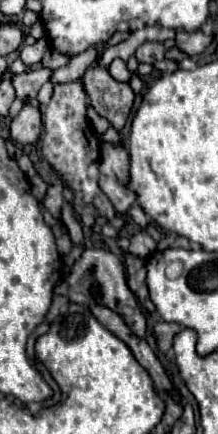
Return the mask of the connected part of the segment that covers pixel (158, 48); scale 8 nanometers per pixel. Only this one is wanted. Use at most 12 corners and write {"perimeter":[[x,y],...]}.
{"perimeter":[[143,43],[135,51],[141,63],[155,63],[165,57],[165,45]]}

